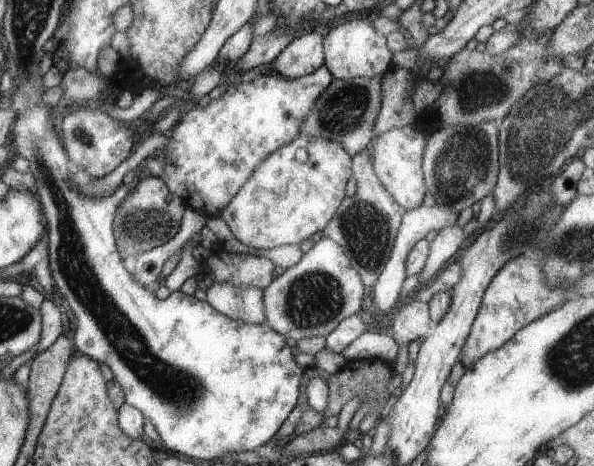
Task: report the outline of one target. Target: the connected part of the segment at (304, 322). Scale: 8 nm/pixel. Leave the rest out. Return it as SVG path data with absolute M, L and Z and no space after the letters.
M322 237L303 254L295 266L286 269L263 291L264 321L274 332L296 342L320 336L325 338L352 314L357 315L364 290L366 288L352 268L345 250L332 240Z

